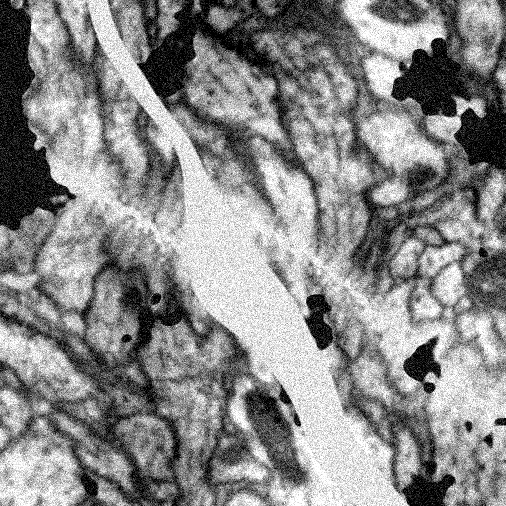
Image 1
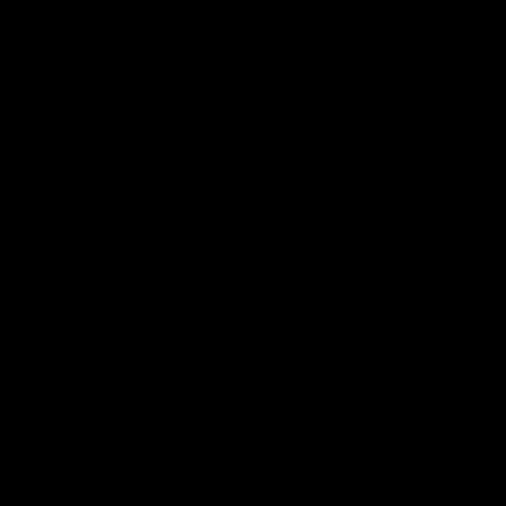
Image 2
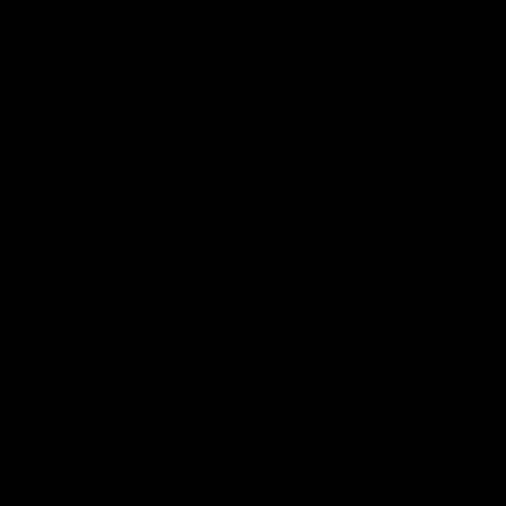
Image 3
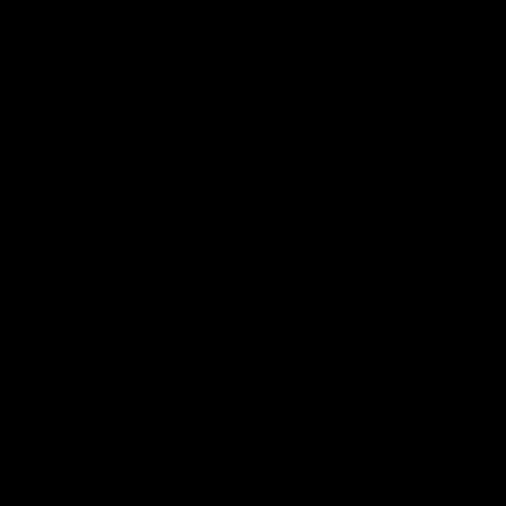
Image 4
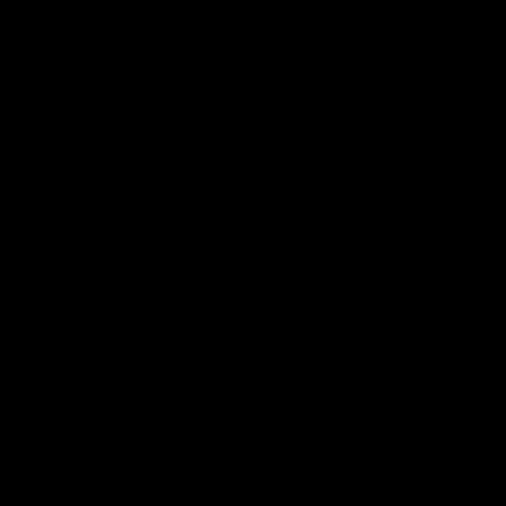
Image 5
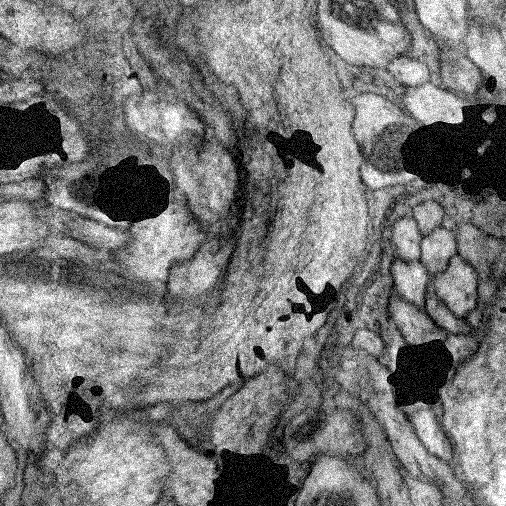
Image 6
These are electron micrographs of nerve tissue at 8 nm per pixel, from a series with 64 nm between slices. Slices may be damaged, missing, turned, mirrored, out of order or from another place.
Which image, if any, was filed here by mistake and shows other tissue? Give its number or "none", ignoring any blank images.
none

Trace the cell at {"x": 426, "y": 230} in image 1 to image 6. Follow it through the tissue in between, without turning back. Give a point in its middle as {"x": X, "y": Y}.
{"x": 429, "y": 214}

